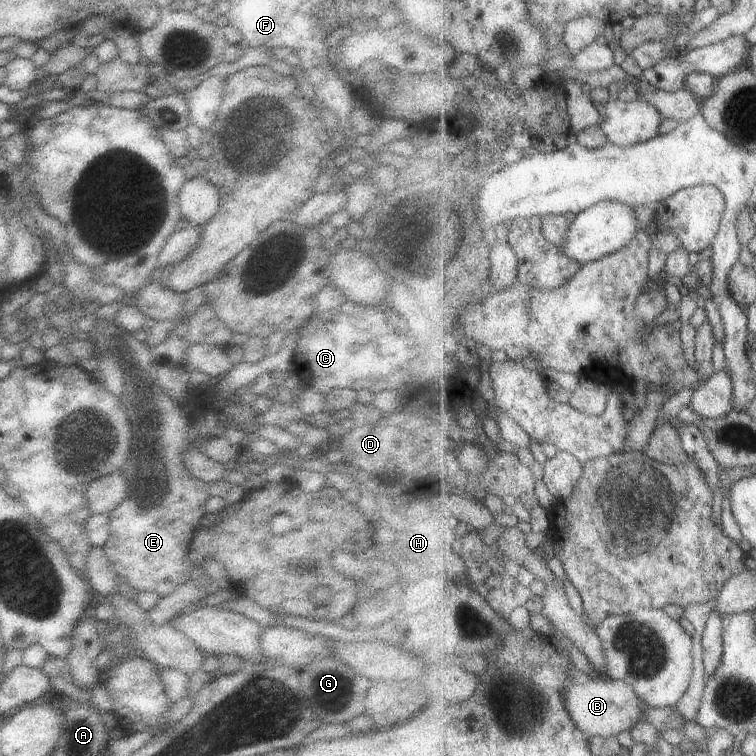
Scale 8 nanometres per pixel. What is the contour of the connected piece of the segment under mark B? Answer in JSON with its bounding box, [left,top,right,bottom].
[563,678,649,736]

